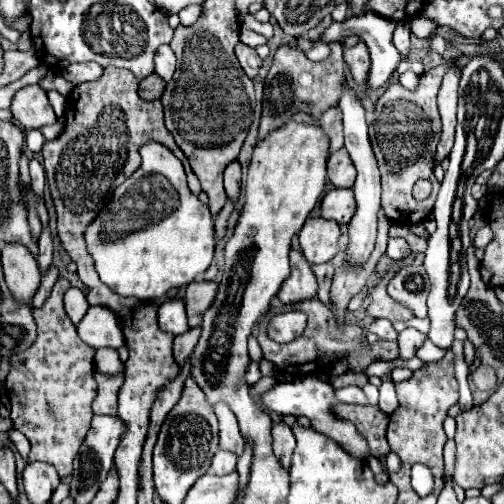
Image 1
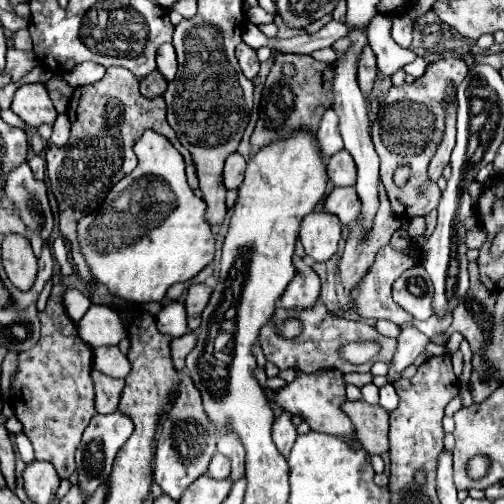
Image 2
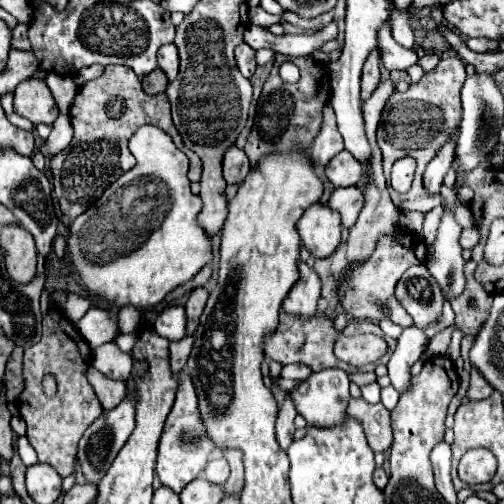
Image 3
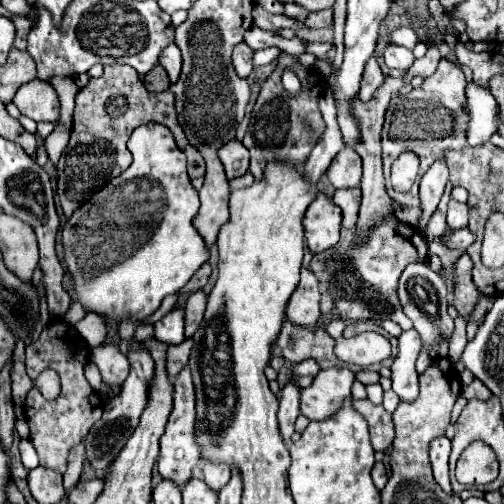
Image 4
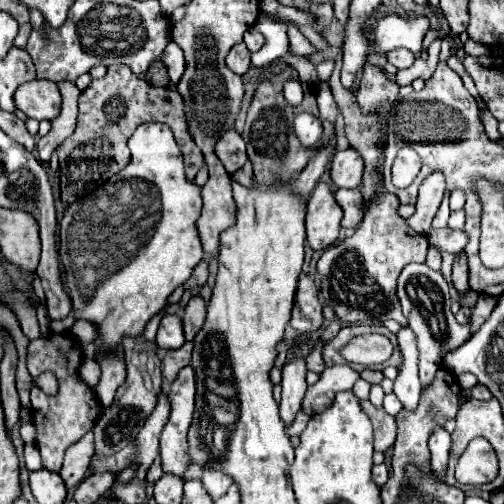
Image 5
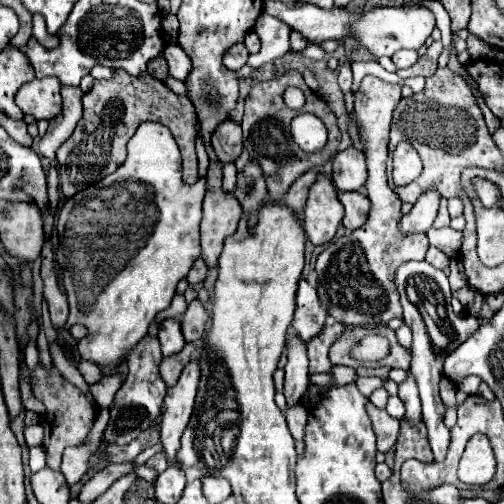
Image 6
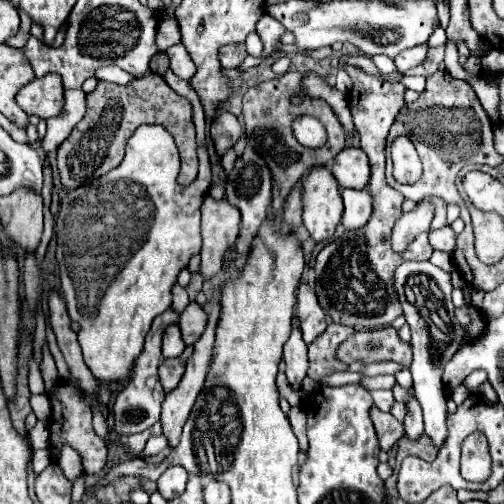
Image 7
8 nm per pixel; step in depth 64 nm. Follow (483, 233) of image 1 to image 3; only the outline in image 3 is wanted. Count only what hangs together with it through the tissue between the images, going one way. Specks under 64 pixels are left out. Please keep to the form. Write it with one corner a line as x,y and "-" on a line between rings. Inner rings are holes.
468,228
460,236
460,246
466,250
472,250
478,244
478,240
480,240
480,232
476,228

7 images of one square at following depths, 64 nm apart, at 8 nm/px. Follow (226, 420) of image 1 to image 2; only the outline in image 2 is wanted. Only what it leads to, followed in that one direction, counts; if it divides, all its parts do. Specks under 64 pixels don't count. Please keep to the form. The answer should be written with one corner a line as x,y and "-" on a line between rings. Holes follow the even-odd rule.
224,430
218,436
218,452
226,454
232,462
232,480
238,480
244,474
244,446
232,430

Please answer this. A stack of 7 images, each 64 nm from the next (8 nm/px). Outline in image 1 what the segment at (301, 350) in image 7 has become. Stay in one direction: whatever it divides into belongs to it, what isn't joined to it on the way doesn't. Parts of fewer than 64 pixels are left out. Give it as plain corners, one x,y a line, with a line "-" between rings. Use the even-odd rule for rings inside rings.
282,422
278,426
272,428
272,440
274,440
274,454
280,460
282,468
290,468
290,460
292,460
292,452
296,448
296,438
292,436
292,430
288,426
284,426

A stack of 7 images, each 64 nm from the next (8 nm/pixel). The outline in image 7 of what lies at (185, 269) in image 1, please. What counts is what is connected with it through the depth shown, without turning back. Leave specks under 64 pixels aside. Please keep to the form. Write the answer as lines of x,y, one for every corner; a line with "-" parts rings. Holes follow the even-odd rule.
142,124
134,136
128,140
126,146
126,156
122,160
122,164
118,168
114,168
112,172
84,184
84,188
76,188
72,192
68,192
64,196
64,200
60,202
60,212
56,218
56,238
58,238
58,248
56,248
56,260
60,266
60,280
62,280
62,290
64,290
64,298
66,298
66,306
68,306
68,314
72,322
80,322
82,330
78,332
78,342
84,354
84,362
90,368
90,372
102,382
102,384
110,384
110,382
118,382
122,378
126,378
130,374
132,368
132,360
140,354
140,348
144,346
144,336
150,330
152,320
166,312
172,304
172,286
176,284
176,278
180,274
180,270
184,270
190,262
190,258
194,254
200,252
200,206
202,200
212,184
212,172
210,172
210,160
208,160
208,152
206,148
202,148
200,152
200,174
196,178
194,184
190,186
180,186
178,184
178,172
180,172
180,156
178,156
178,148
174,144
174,138
170,136
170,132
158,124

